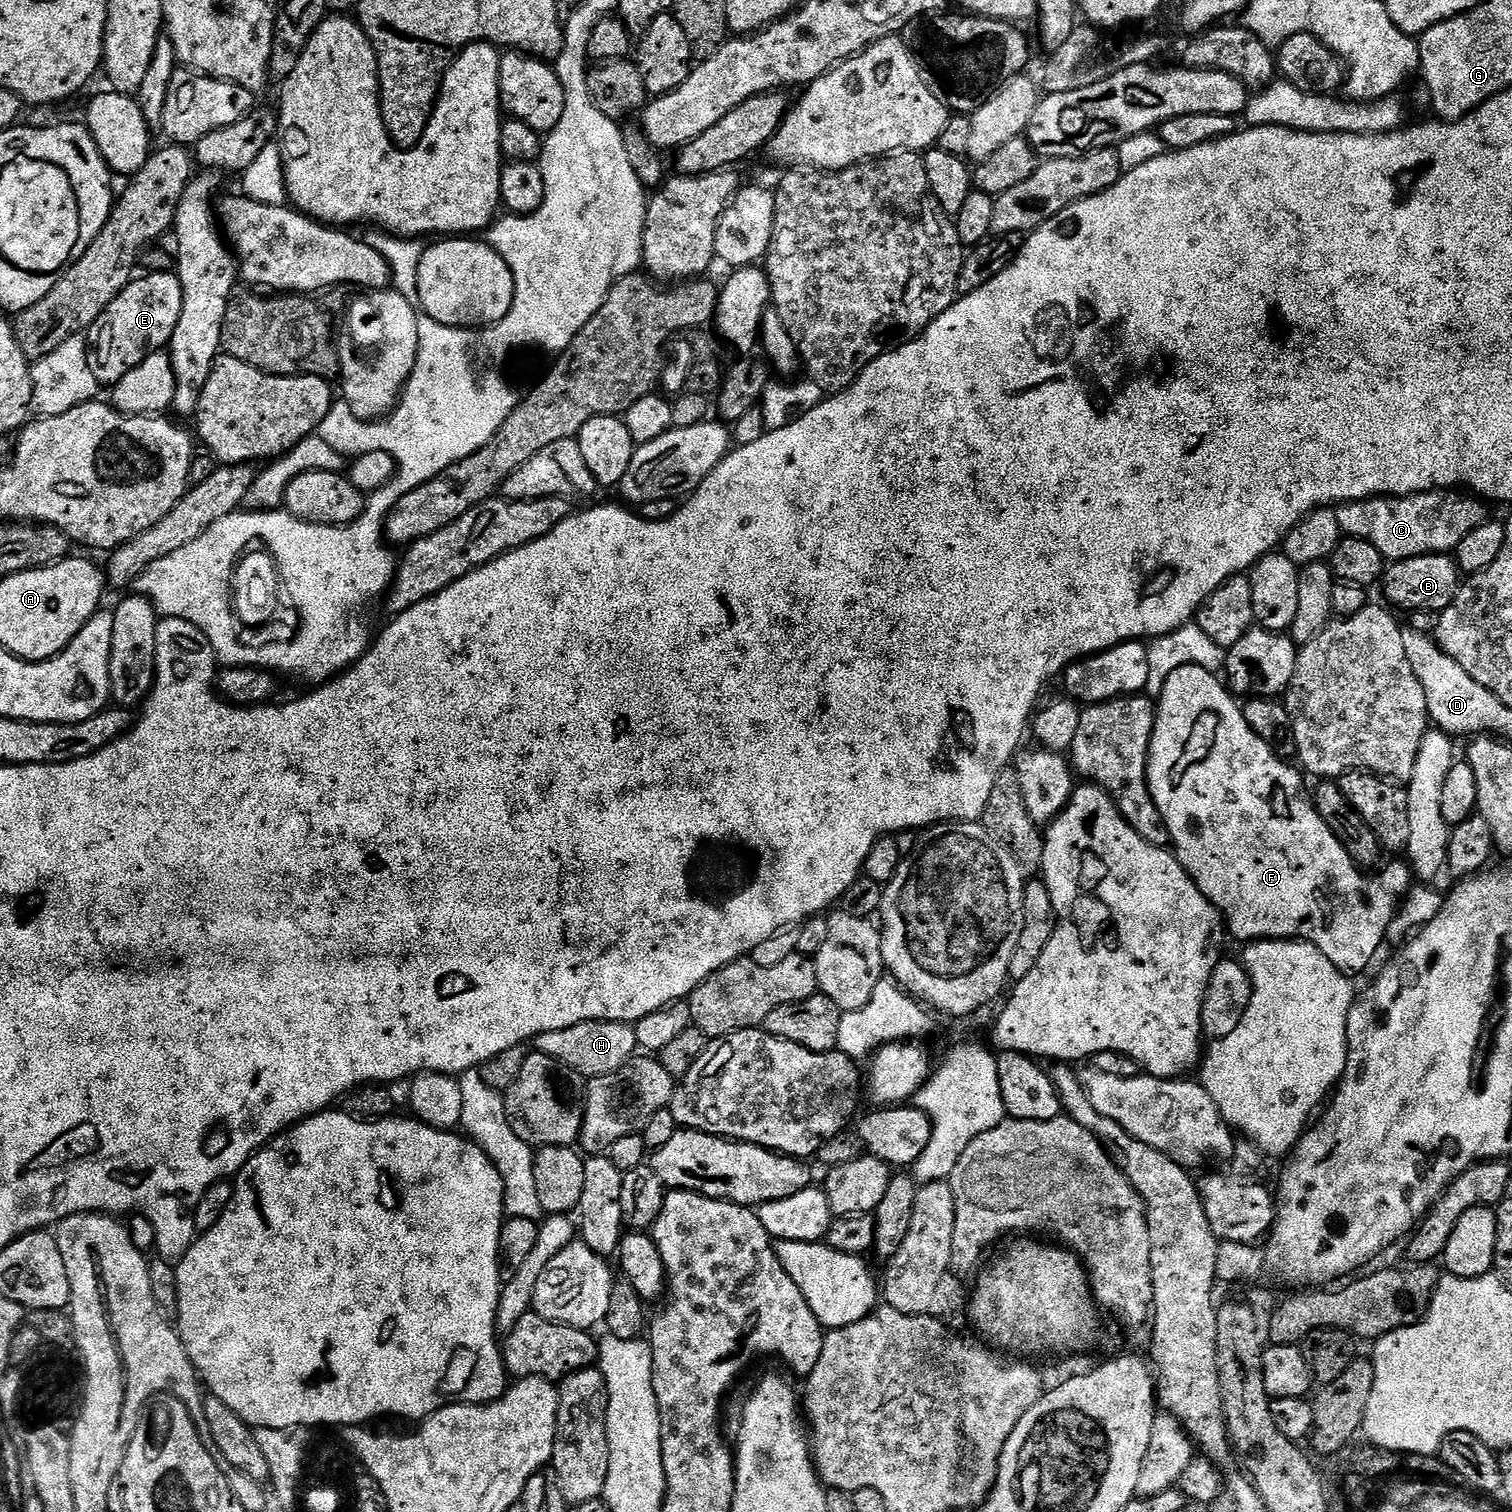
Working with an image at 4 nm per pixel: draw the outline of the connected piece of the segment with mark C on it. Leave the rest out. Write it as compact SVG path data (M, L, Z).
M1437 490L1413 496L1353 500L1351 504L1339 505L1335 514L1344 536L1370 542L1382 553L1385 561L1391 562L1418 558L1427 552L1451 553L1458 542L1462 542L1462 538L1470 534L1470 530L1478 530L1478 526L1486 522L1483 506L1485 507L1479 499L1471 495L1461 494L1456 490Z

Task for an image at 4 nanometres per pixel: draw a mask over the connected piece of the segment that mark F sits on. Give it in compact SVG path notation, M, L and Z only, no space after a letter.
M1182 666L1182 670L1174 670L1174 674L1170 674L1170 678L1166 678L1166 686L1162 690L1162 694L1158 698L1156 704L1156 725L1152 731L1152 741L1150 742L1150 750L1148 751L1148 785L1150 786L1150 794L1154 798L1154 802L1158 806L1158 810L1162 810L1162 818L1166 818L1166 830L1170 830L1170 844L1174 849L1176 861L1186 870L1193 882L1198 886L1198 890L1202 890L1202 894L1206 897L1212 905L1218 909L1221 917L1226 921L1226 928L1233 932L1238 939L1244 940L1243 942L1255 942L1258 940L1295 940L1306 944L1313 944L1318 951L1326 954L1326 958L1330 958L1330 962L1345 974L1353 974L1352 972L1364 972L1372 964L1372 959L1380 952L1380 947L1384 944L1384 935L1389 935L1392 919L1396 917L1397 911L1402 901L1409 895L1410 889L1414 884L1414 877L1407 865L1407 863L1400 862L1400 864L1388 864L1376 877L1367 876L1364 870L1361 870L1355 861L1352 861L1350 854L1346 854L1344 848L1338 842L1338 838L1334 838L1334 834L1330 834L1330 826L1326 826L1326 822L1322 822L1322 818L1318 814L1315 804L1312 803L1309 793L1304 793L1304 780L1305 777L1301 775L1295 767L1291 768L1287 759L1277 756L1276 751L1270 746L1266 746L1266 742L1262 742L1262 738L1258 738L1258 734L1254 734L1254 730L1250 730L1250 726L1244 717L1243 707L1238 703L1237 697L1226 687L1225 681L1221 679L1217 673L1207 672L1202 670L1202 666Z

